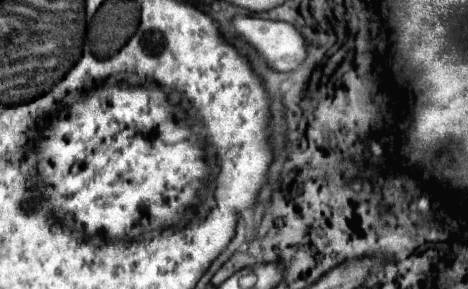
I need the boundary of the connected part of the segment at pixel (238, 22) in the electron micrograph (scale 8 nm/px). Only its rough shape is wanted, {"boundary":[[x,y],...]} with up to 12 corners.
{"boundary":[[236,18],[236,34],[278,72],[308,52],[302,32],[282,20]]}

